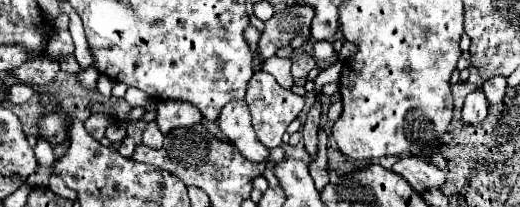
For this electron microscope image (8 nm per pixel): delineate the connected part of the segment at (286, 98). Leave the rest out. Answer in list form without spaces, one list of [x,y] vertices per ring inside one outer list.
[[[256,72],[250,82],[248,82],[248,90],[246,90],[246,102],[252,114],[252,126],[254,132],[258,136],[258,140],[266,146],[266,148],[276,148],[282,144],[282,136],[288,128],[288,124],[300,114],[300,110],[304,108],[304,98],[294,94],[292,90],[282,88],[270,74],[266,72]]]

